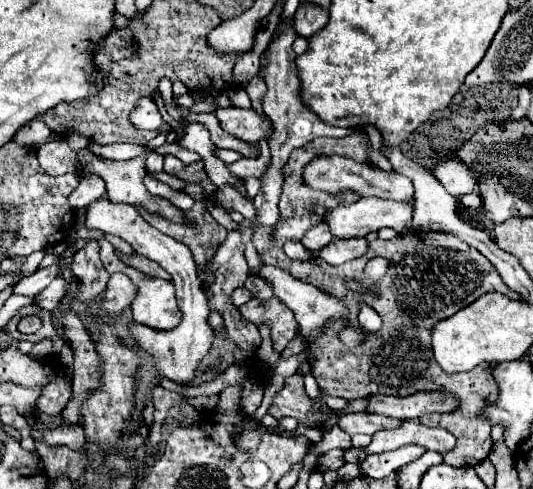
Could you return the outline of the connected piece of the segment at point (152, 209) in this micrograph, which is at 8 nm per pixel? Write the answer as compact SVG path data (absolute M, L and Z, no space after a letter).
M82 148L76 152L78 156L78 162L82 164L82 168L98 178L102 178L106 182L106 196L112 200L112 202L126 202L126 204L132 204L132 206L140 206L144 210L148 210L150 214L156 214L156 216L162 216L164 220L168 222L174 222L174 224L182 224L182 226L192 226L192 222L184 216L184 210L180 210L178 206L174 206L170 200L166 198L160 198L160 196L152 196L146 186L144 186L144 176L146 176L146 170L144 170L144 160L148 156L148 150L142 152L140 156L136 158L130 158L130 160L108 160L108 158L102 158L94 152L90 152L88 148Z

